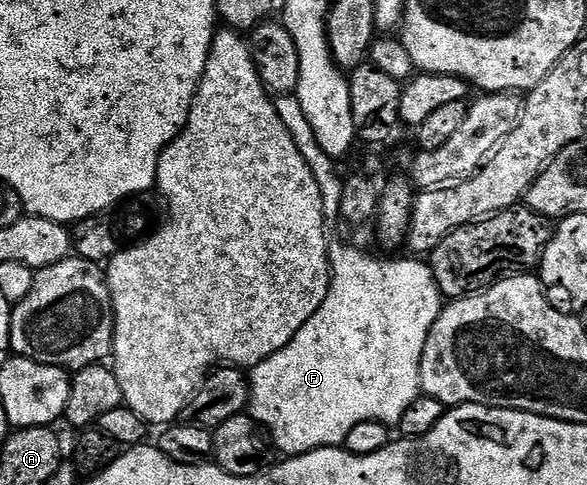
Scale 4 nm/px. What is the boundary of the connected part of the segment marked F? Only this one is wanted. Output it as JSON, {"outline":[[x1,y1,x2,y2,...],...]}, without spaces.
{"outline":[[331,238,328,243,328,254,330,257,330,288,328,297,324,297,324,305,308,317,308,321,272,357,260,361,249,372,250,380,250,405,249,414,255,423,263,428,265,434,269,436,274,443,283,452,283,456,303,455,309,451,315,451,321,447,342,447,348,433,356,428,361,422,378,422,385,425,396,425,404,417,408,410,408,405,416,401,422,390,422,358,424,357,424,345,428,341,428,333,432,325,438,320,438,314,442,312,444,306,444,296,442,290,436,285,436,277,432,273,429,262,423,261,418,257,409,257,410,259,373,259,370,255,365,255,357,245,351,245,338,239]]}

